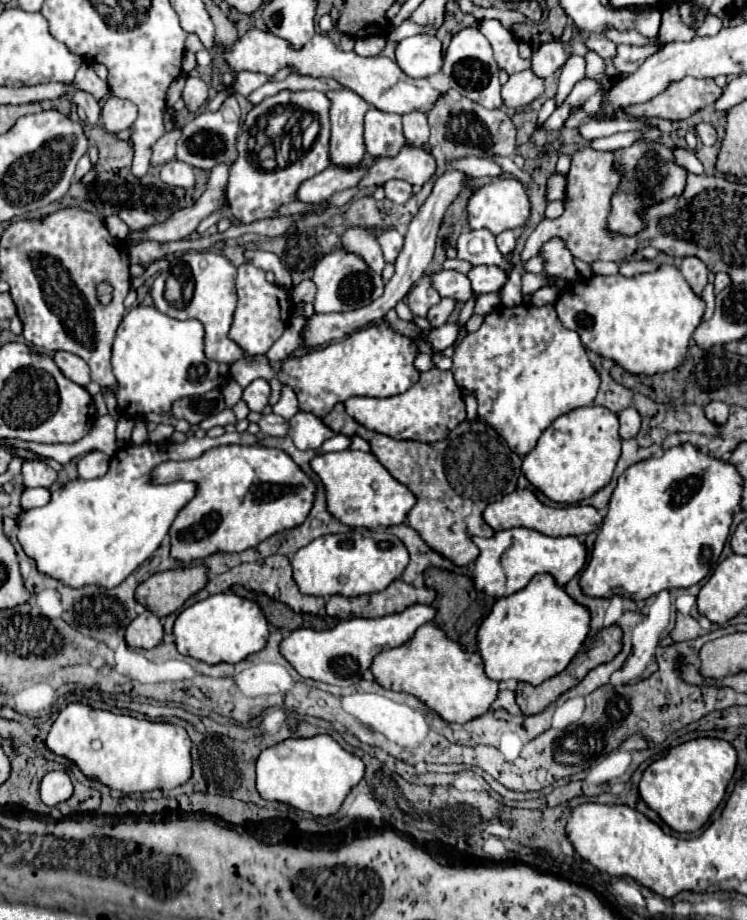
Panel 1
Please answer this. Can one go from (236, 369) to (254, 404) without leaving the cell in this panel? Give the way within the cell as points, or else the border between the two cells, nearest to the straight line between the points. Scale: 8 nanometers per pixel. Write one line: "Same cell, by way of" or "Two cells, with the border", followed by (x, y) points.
Two cells, with the border (242, 389), (245, 389), (253, 380), (264, 378), (270, 381), (272, 387), (271, 403)

